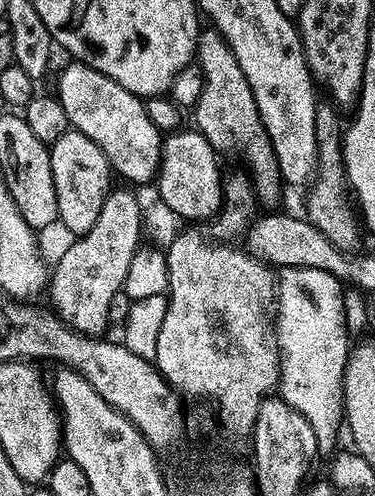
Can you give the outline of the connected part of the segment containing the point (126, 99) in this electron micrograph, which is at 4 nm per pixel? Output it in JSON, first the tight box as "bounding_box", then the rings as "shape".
{"bounding_box":[55,62,162,183],"shape":[[[70,62],[55,88],[63,109],[67,109],[69,126],[99,145],[110,168],[133,183],[145,183],[154,178],[161,160],[162,134],[147,117],[145,103],[111,77],[91,69],[85,63]]]}

